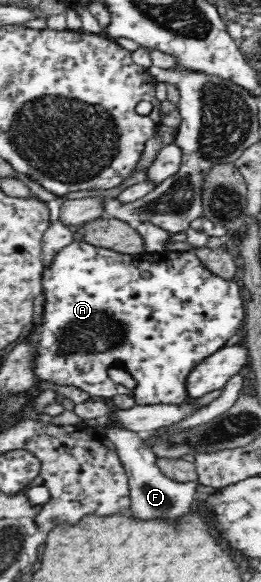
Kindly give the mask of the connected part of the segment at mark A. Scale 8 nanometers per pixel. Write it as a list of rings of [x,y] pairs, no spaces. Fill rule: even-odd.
[[[75,240],[60,248],[48,266],[44,266],[41,276],[42,295],[44,302],[42,304],[42,320],[38,324],[33,324],[32,329],[26,336],[27,344],[31,344],[34,354],[33,376],[38,383],[52,383],[59,388],[66,386],[76,387],[92,396],[92,398],[102,398],[110,402],[116,394],[128,394],[132,396],[138,406],[160,406],[160,404],[172,404],[173,406],[188,406],[192,404],[193,398],[188,394],[188,378],[192,374],[192,370],[202,364],[206,360],[227,346],[228,340],[234,334],[240,334],[239,329],[243,326],[245,319],[244,302],[240,297],[241,283],[237,280],[220,278],[202,265],[202,261],[194,255],[193,250],[188,251],[156,251],[144,252],[136,256],[123,256],[120,251],[103,250],[100,247],[91,246],[90,243]],[[111,368],[119,368],[127,372],[136,381],[136,387],[129,390],[122,384],[116,384],[108,376],[108,370]]]

